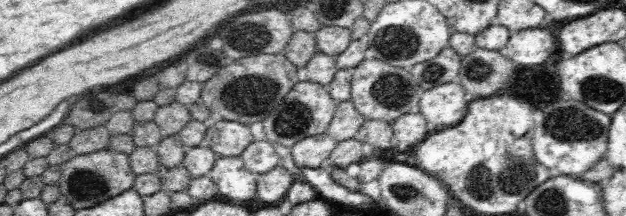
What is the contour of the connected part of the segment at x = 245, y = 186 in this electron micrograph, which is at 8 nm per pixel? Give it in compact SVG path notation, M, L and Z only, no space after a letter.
M218 156L214 166L205 175L214 182L219 194L232 200L257 198L256 174L244 166L241 156Z

